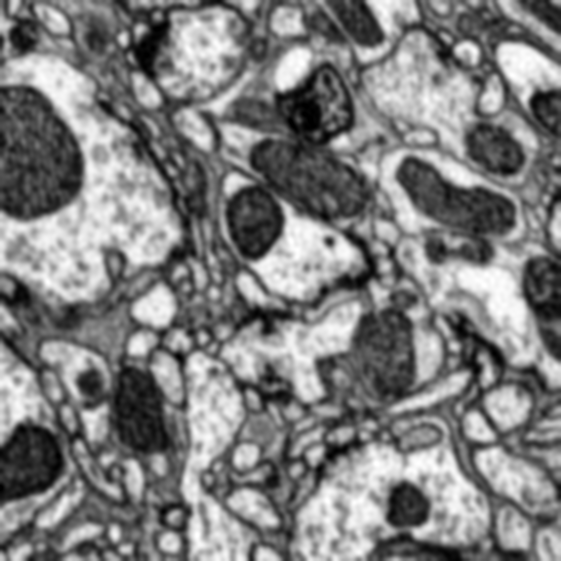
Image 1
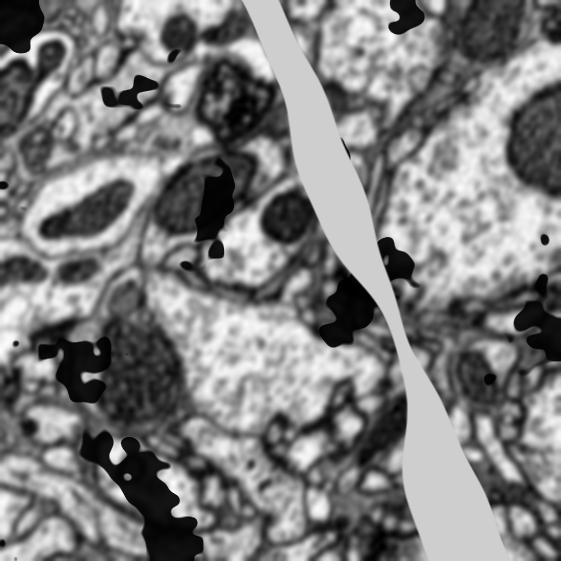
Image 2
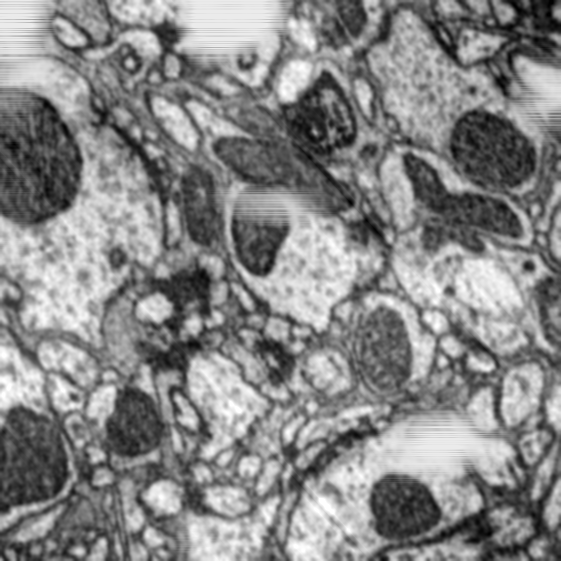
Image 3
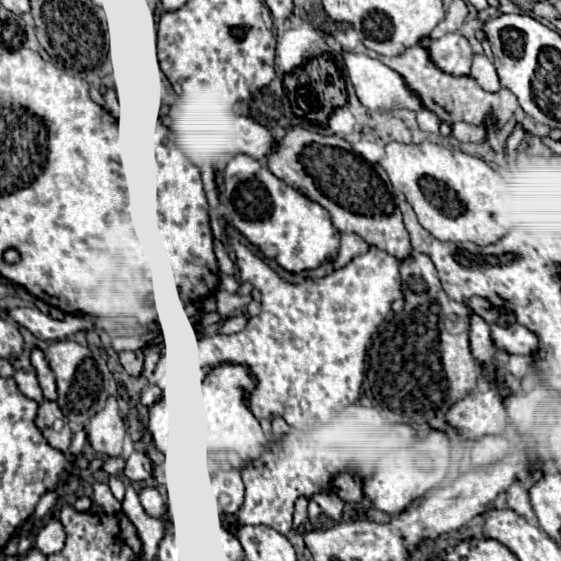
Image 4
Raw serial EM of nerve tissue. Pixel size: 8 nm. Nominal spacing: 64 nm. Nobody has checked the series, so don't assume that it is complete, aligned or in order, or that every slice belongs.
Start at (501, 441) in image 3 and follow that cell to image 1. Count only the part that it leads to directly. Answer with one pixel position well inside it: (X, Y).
(509, 475)

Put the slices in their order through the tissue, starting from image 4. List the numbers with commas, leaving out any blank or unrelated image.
4, 2, 1, 3

